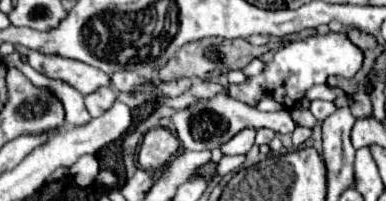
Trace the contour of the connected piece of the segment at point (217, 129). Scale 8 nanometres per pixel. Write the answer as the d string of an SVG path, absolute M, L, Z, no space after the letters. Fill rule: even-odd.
M217 95L213 101L203 101L193 105L191 109L185 111L177 111L173 115L173 123L175 123L175 131L177 137L181 141L181 145L189 151L201 151L201 149L215 149L221 147L225 141L229 141L237 131L245 129L245 127L269 127L275 133L293 133L293 129L297 127L295 121L291 119L289 113L285 111L277 111L277 113L263 113L255 107L249 107L229 95Z

